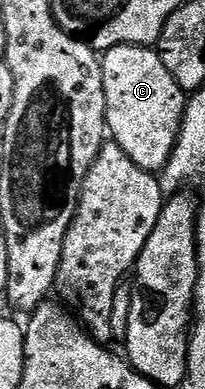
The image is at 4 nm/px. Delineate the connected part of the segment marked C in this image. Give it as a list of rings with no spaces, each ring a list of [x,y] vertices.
[[[141,44],[113,46],[102,53],[101,59],[110,139],[119,144],[141,170],[162,173],[175,149],[188,97],[181,86],[177,86],[173,74],[165,70],[165,62],[161,62],[154,47]]]

